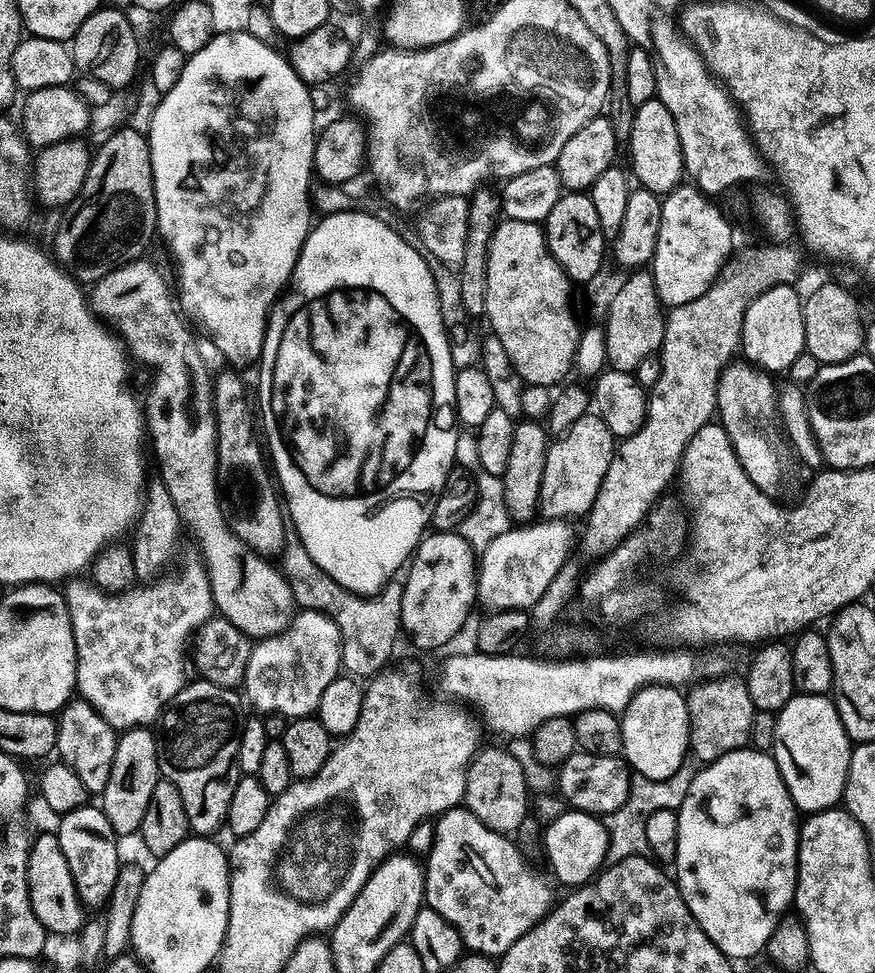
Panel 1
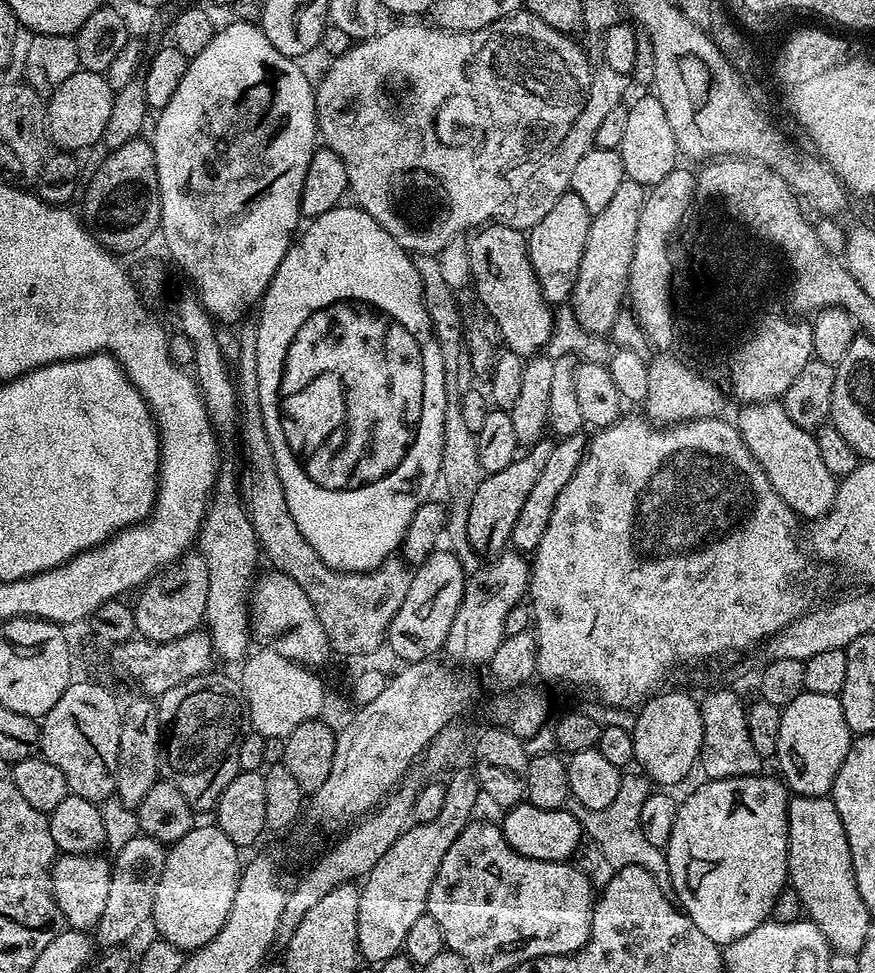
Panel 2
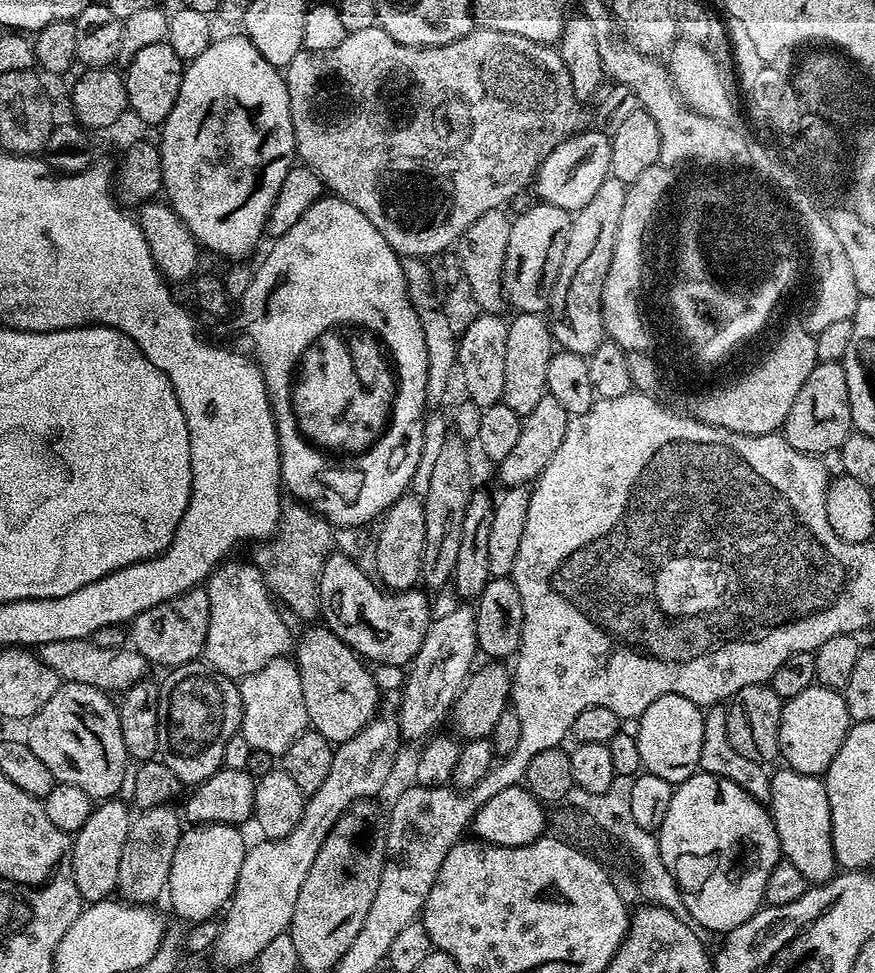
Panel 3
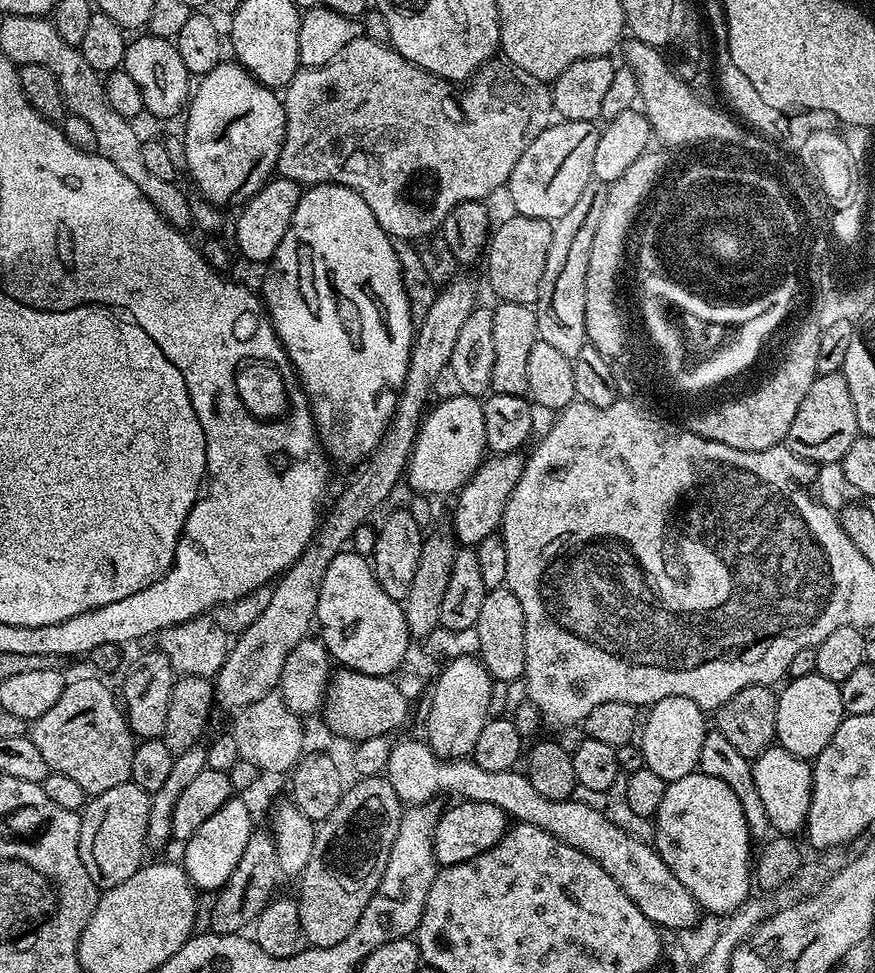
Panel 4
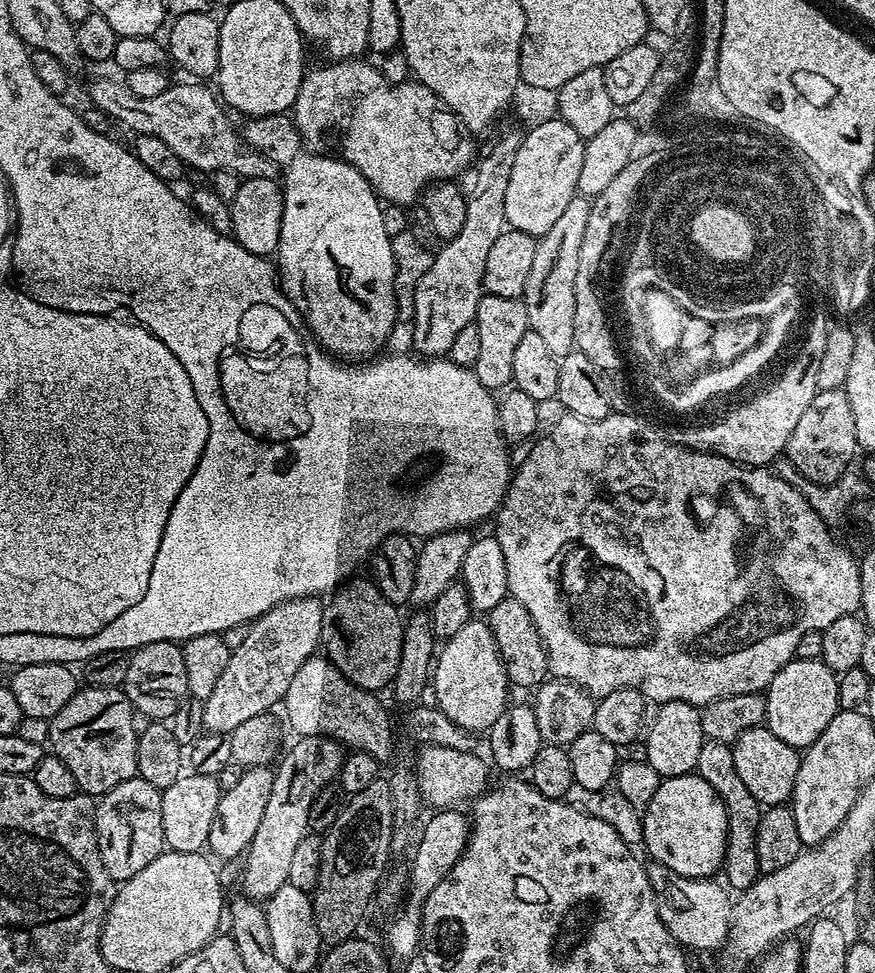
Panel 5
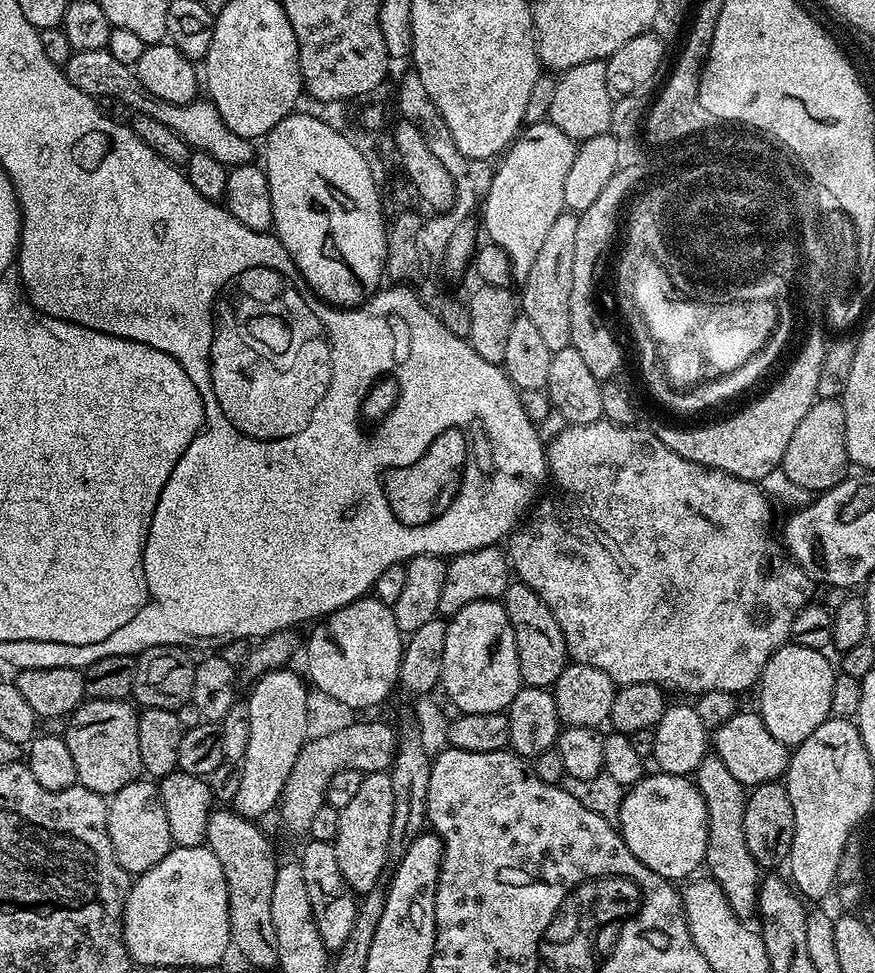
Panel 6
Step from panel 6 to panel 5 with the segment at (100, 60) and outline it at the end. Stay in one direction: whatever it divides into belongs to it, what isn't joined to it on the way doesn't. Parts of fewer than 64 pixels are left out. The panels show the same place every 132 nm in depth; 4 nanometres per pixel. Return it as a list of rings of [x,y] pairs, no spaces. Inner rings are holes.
[[[100,76],[89,86],[88,96],[92,99],[89,100],[91,107],[104,111],[117,125],[125,124],[132,134],[162,138],[162,142],[166,142],[166,146],[170,146],[170,150],[174,150],[174,154],[178,154],[189,169],[224,172],[240,164],[245,177],[276,180],[281,171],[274,161],[259,154],[244,156],[240,160],[241,133],[228,121],[229,113],[217,93],[203,88],[200,85],[203,83],[188,83],[192,84],[173,83],[155,98],[138,98],[138,94],[134,94],[123,79],[111,80],[108,76]]]

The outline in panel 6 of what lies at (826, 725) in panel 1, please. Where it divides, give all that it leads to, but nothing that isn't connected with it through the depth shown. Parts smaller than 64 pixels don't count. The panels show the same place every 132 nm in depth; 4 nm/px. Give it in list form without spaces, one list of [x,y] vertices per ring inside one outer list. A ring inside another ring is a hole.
[[[789,642],[772,655],[770,662],[766,662],[758,681],[758,711],[762,722],[766,722],[766,730],[770,730],[778,742],[789,746],[801,744],[832,716],[830,694],[834,690],[834,678],[838,672],[833,661],[831,664],[824,655],[821,649]]]

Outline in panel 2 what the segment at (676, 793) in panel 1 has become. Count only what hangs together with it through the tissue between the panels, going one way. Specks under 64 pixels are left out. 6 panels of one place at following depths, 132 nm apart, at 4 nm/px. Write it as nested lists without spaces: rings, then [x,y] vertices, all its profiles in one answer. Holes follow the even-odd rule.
[[[632,771],[621,775],[618,794],[614,802],[610,802],[610,806],[606,806],[603,810],[577,807],[575,814],[580,819],[581,829],[586,833],[587,839],[589,836],[596,843],[597,850],[604,855],[606,863],[612,864],[613,869],[642,866],[642,870],[650,870],[650,874],[654,874],[658,890],[662,890],[662,894],[672,896],[672,879],[665,849],[650,846],[650,842],[646,842],[646,834],[642,834],[642,805],[654,790],[654,785],[647,776],[639,771]]]

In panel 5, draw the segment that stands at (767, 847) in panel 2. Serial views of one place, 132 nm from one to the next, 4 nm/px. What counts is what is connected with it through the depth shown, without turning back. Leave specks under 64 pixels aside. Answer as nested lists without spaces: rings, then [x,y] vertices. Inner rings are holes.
[[[689,774],[687,776],[670,776],[661,779],[658,794],[650,798],[647,808],[643,809],[644,839],[643,847],[648,847],[651,859],[657,864],[674,870],[674,874],[682,874],[686,878],[706,880],[715,877],[723,869],[724,855],[726,854],[726,812],[722,800],[700,776]]]

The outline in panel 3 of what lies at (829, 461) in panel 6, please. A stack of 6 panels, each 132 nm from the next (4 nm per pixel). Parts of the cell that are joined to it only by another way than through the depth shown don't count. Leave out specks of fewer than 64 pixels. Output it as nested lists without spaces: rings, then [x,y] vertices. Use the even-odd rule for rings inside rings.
[[[841,361],[818,362],[814,370],[810,370],[810,378],[798,390],[798,398],[794,398],[794,406],[790,406],[790,414],[786,414],[786,422],[782,435],[794,450],[809,454],[823,454],[828,450],[840,448],[853,431],[850,414],[850,390],[846,390],[846,370]]]

